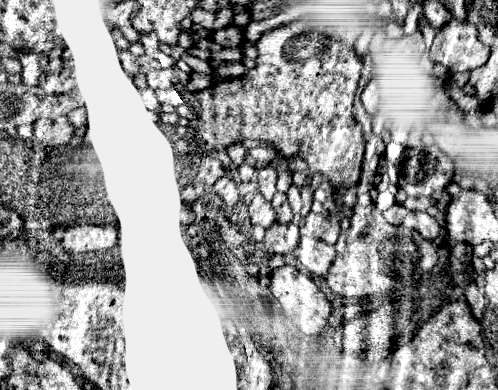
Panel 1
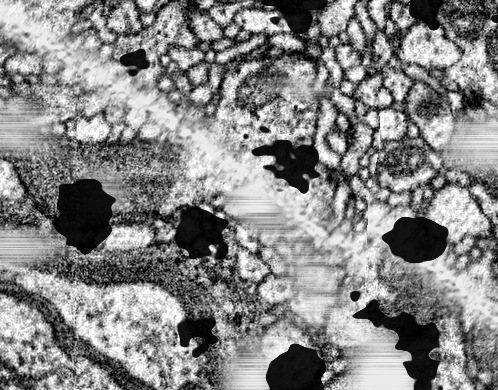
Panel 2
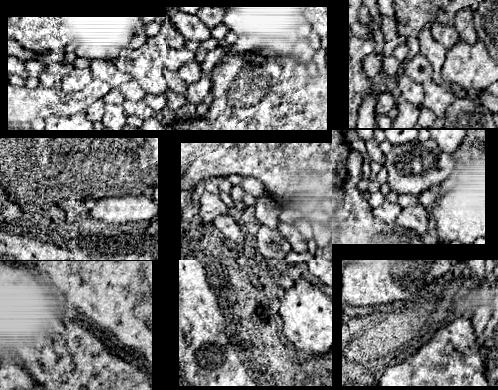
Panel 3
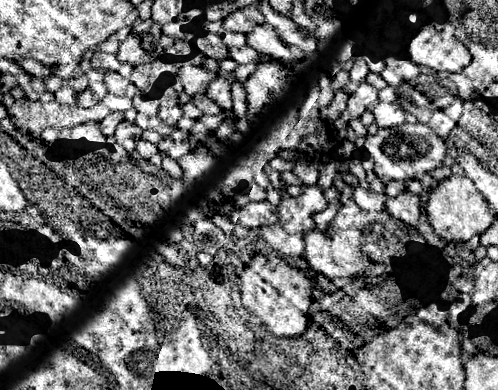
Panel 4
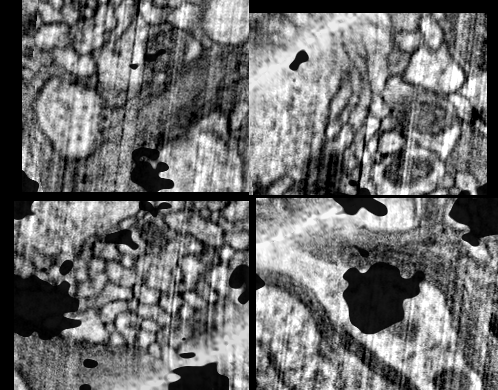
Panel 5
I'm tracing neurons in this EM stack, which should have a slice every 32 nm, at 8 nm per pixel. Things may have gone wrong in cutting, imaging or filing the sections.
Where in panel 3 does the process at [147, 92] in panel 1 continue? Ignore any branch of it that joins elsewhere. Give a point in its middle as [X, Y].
[116, 117]

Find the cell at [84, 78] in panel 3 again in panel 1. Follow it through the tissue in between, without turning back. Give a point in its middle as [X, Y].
[60, 83]

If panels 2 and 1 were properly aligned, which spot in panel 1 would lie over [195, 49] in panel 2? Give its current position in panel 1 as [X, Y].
[222, 11]

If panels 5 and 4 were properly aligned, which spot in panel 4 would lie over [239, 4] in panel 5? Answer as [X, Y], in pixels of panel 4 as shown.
[460, 197]

